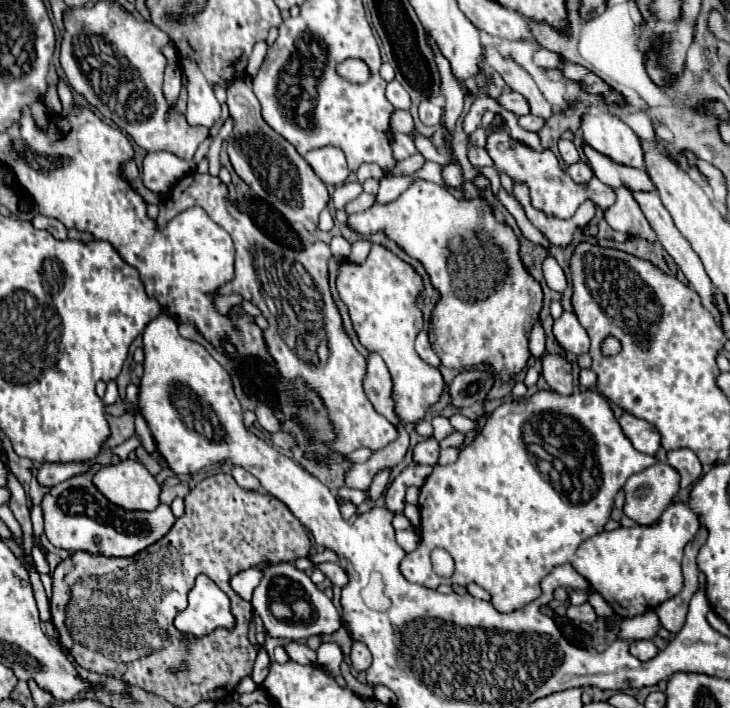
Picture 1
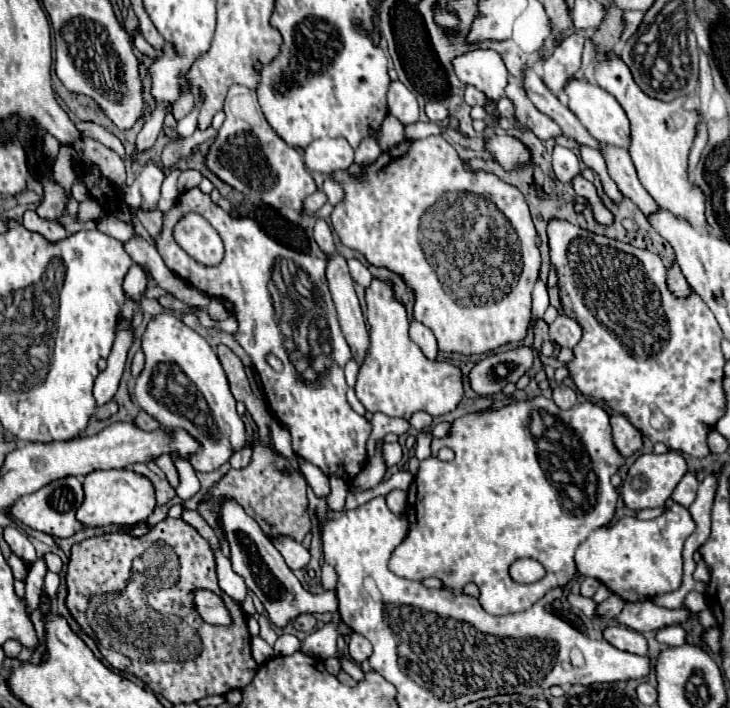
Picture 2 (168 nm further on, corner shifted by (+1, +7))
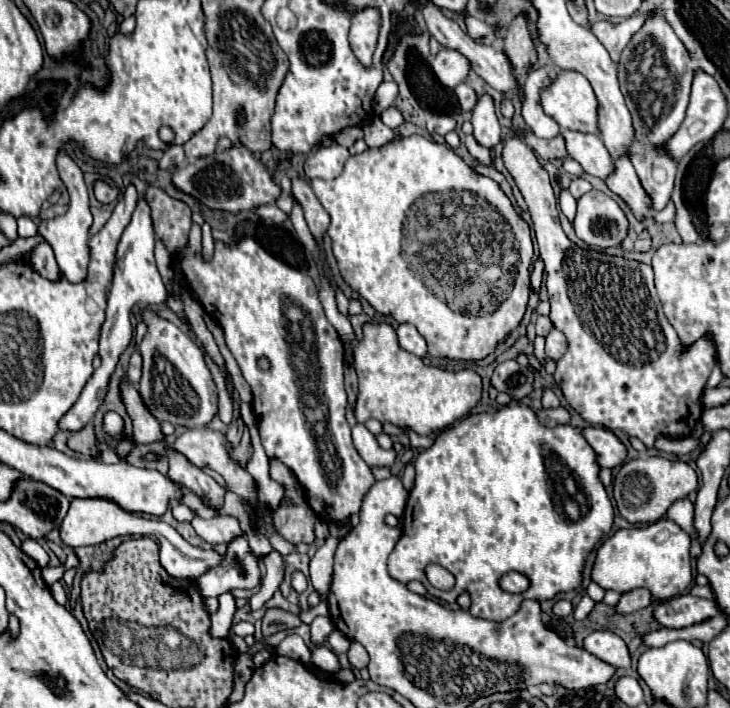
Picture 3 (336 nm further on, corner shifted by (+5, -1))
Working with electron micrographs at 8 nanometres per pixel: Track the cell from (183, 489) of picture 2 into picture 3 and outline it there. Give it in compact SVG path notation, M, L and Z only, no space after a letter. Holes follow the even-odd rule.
M197 516L197 518L193 518L191 524L193 524L195 532L205 542L209 542L211 546L217 546L217 544L227 546L231 540L243 536L239 520L233 518L233 516L217 516L217 518L211 518L211 520L205 520L205 518Z

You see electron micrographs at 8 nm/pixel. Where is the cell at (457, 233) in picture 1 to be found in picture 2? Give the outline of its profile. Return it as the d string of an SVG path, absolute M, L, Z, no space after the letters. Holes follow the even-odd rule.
M427 136L423 140L405 140L405 142L401 142L393 150L383 152L373 164L369 164L361 178L349 176L347 170L339 170L333 176L345 188L343 202L339 202L333 210L333 214L331 214L331 222L333 222L333 228L335 228L337 236L341 238L341 242L345 246L355 248L361 254L365 254L367 262L371 262L375 266L389 268L391 272L397 272L397 274L403 276L403 280L415 292L415 320L425 324L435 334L441 352L457 352L457 354L465 354L465 356L485 354L485 352L491 352L491 350L495 350L503 344L521 342L525 338L529 322L531 322L531 292L533 292L533 286L539 278L541 258L539 258L539 250L537 250L537 244L535 244L537 234L535 234L535 226L531 222L527 202L515 186L501 182L495 174L489 174L489 172L471 172L461 162L455 148L443 136Z

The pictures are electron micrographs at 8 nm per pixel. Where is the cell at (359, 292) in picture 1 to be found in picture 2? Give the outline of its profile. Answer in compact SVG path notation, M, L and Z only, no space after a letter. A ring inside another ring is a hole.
M373 278L365 290L367 298L367 322L371 346L369 354L359 368L357 398L371 412L383 412L409 420L415 412L425 410L431 416L451 412L463 398L461 370L447 362L429 360L419 346L409 338L409 318L405 306L395 298L393 284L389 280Z

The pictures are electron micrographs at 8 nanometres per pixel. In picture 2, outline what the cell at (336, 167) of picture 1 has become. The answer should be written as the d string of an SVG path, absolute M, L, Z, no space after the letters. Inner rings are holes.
M321 138L305 148L303 158L311 172L333 174L353 164L353 148L345 138Z

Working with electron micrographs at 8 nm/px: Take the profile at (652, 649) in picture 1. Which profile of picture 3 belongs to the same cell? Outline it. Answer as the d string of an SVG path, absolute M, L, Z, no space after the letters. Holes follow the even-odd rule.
M607 630L591 632L583 640L583 648L589 654L593 654L595 658L599 658L599 660L603 660L615 668L627 668L631 664L627 644L613 632L607 632Z

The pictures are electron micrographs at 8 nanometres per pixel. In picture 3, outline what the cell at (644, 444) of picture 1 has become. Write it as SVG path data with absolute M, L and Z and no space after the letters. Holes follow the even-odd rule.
M587 426L581 430L587 444L597 454L597 464L601 468L615 468L625 460L625 446L623 442L603 426Z

